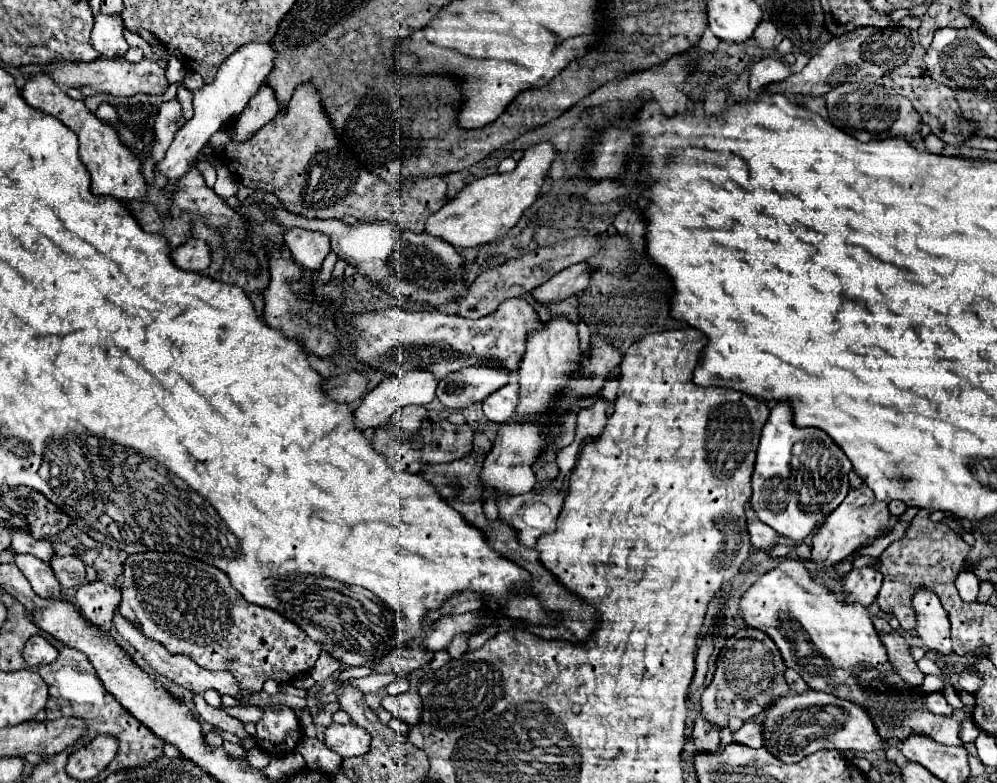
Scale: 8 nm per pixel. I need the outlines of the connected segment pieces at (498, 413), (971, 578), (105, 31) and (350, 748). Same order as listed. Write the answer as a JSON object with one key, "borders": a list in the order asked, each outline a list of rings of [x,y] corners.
{"borders":[[[[508,382],[498,392],[492,392],[492,396],[488,396],[482,402],[482,410],[486,418],[492,422],[500,422],[500,424],[512,420],[516,406],[518,406],[518,390],[520,390],[518,382]]],[[[966,566],[956,578],[956,588],[960,592],[960,598],[966,602],[972,602],[978,598],[978,586],[980,586],[980,580],[972,572],[972,566]]],[[[104,14],[96,16],[92,28],[92,44],[102,58],[120,58],[130,48],[124,38],[124,18],[122,14]]],[[[332,722],[324,730],[324,744],[328,748],[334,748],[342,758],[350,756],[360,756],[368,752],[370,748],[370,736],[364,728],[356,724],[336,724]]]]}

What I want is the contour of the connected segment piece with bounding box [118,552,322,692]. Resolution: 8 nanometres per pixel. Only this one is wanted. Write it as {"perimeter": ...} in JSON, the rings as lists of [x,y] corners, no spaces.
{"perimeter":[[[176,552],[132,554],[124,562],[122,576],[122,600],[118,610],[128,622],[136,624],[144,636],[160,642],[168,652],[186,654],[206,670],[230,670],[238,684],[246,688],[246,692],[262,690],[262,684],[268,678],[276,682],[290,682],[298,674],[306,674],[322,652],[320,644],[308,640],[308,636],[304,636],[296,624],[284,620],[272,610],[246,602],[244,596],[230,586],[230,580],[224,572],[210,564],[198,562],[196,558]]]}

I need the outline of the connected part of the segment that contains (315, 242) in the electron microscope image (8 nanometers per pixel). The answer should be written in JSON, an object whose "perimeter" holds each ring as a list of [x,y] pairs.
{"perimeter":[[[296,226],[284,232],[284,244],[290,248],[294,260],[308,270],[320,270],[324,258],[330,252],[330,240],[326,234]]]}

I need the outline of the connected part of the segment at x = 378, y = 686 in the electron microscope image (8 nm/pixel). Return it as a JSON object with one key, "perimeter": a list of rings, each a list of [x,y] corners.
{"perimeter":[[[372,672],[370,676],[364,676],[364,678],[358,678],[358,680],[350,680],[352,688],[360,688],[362,694],[376,694],[376,692],[382,692],[390,682],[396,680],[396,674],[376,674]]]}

